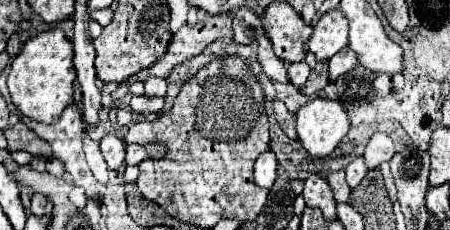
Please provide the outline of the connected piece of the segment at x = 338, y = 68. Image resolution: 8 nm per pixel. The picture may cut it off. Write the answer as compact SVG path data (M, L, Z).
M346 46L346 48L340 50L338 54L334 54L328 64L330 64L330 80L334 82L338 76L342 76L342 74L346 74L348 70L352 70L352 68L358 64L358 58L356 58L356 52Z

